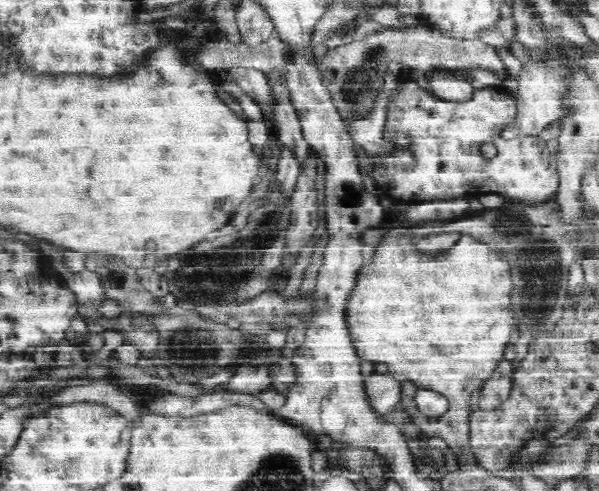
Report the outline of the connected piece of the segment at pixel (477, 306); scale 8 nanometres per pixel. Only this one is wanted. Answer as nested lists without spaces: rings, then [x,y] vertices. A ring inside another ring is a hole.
[[[400,226],[374,247],[374,258],[370,258],[357,272],[356,284],[351,288],[352,292],[343,306],[343,320],[348,328],[352,348],[360,360],[372,364],[383,362],[388,365],[389,371],[396,372],[405,411],[422,428],[426,438],[443,438],[455,452],[458,463],[461,466],[471,466],[476,464],[476,460],[470,446],[469,398],[496,371],[497,363],[503,359],[500,354],[503,354],[504,344],[508,344],[508,336],[511,336],[510,332],[515,328],[508,308],[511,289],[508,266],[504,260],[500,260],[496,250],[474,240],[470,234],[464,234],[452,248],[438,254],[418,250],[412,240],[414,236],[410,228]],[[413,382],[420,388],[430,388],[448,397],[451,408],[437,417],[425,416],[414,402],[418,389]]]

